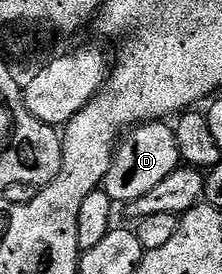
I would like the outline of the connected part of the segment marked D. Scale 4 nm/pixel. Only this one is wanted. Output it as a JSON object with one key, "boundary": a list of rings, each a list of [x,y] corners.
{"boundary":[[[164,121],[146,122],[133,127],[122,137],[117,151],[113,153],[113,163],[105,177],[103,188],[115,204],[128,204],[147,196],[151,188],[163,184],[171,172],[182,165],[179,144],[175,144],[172,125]]]}

